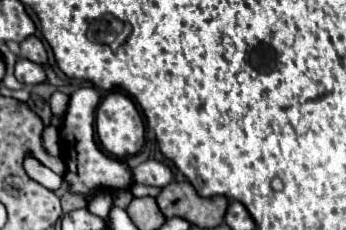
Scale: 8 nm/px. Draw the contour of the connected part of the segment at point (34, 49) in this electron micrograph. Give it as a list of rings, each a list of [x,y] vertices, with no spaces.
[[[35,35],[27,37],[25,41],[21,41],[21,53],[19,53],[19,57],[29,59],[29,61],[39,63],[39,65],[47,63],[47,51],[45,51],[45,45],[43,45],[41,39],[35,37]]]

